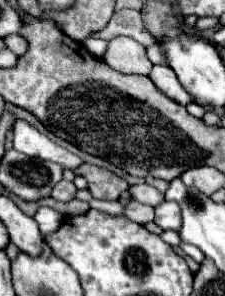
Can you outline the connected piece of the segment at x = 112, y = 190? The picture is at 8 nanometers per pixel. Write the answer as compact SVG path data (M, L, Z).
M83 163L73 171L75 171L75 175L81 175L87 179L95 199L119 199L119 195L125 189L129 189L129 183L125 179L121 179L119 175L115 175L103 167L97 167L97 165Z

